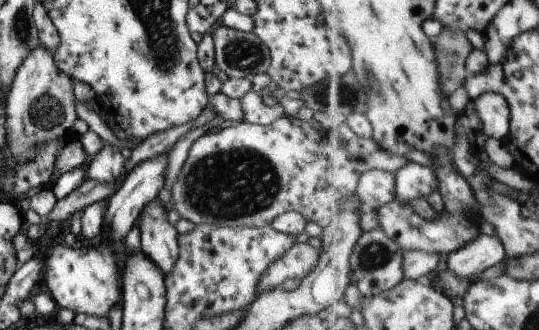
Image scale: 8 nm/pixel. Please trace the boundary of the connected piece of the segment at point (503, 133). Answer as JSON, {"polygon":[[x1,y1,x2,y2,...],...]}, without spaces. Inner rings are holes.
{"polygon":[[497,92,486,93,474,101,482,117,483,131,496,140,508,139,511,131,512,109,508,99]]}

